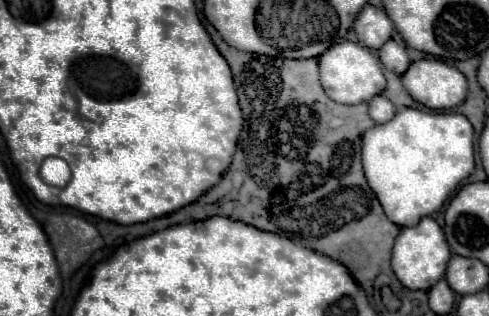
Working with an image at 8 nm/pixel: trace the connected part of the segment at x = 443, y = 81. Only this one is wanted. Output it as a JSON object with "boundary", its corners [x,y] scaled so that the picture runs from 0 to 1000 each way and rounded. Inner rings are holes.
{"boundary":[[[855,190],[843,196],[834,228],[822,234],[822,259],[830,291],[859,323],[863,335],[879,342],[879,348],[912,348],[912,342],[928,342],[937,329],[949,323],[953,291],[957,291],[957,266],[945,228],[937,228],[933,215],[908,203],[904,190]]]}

